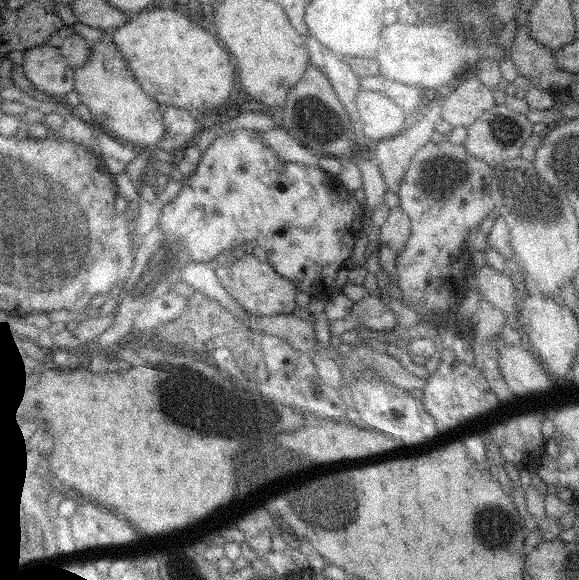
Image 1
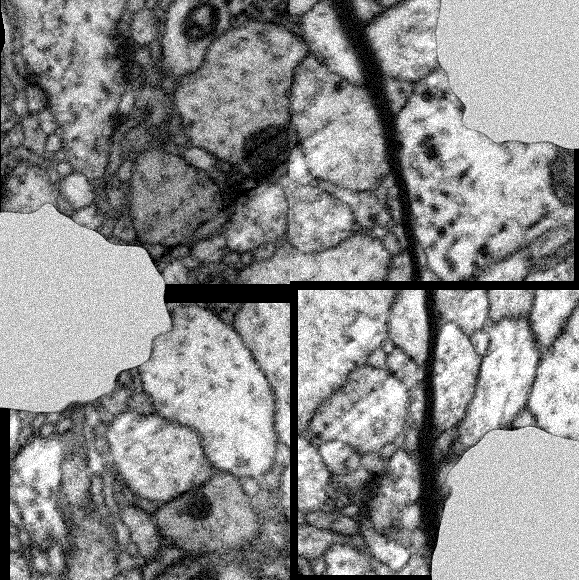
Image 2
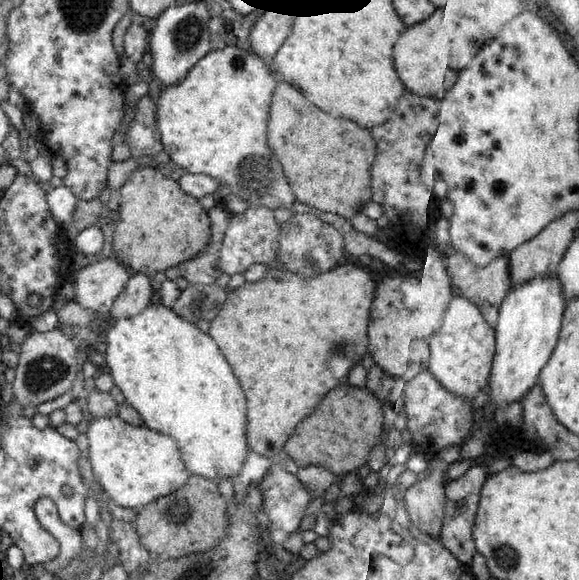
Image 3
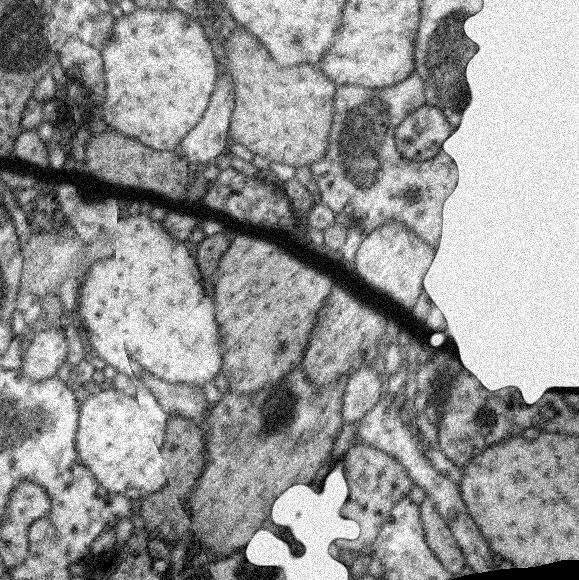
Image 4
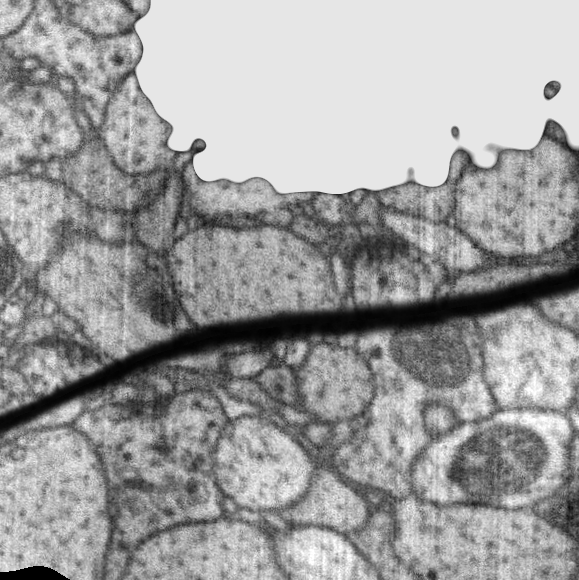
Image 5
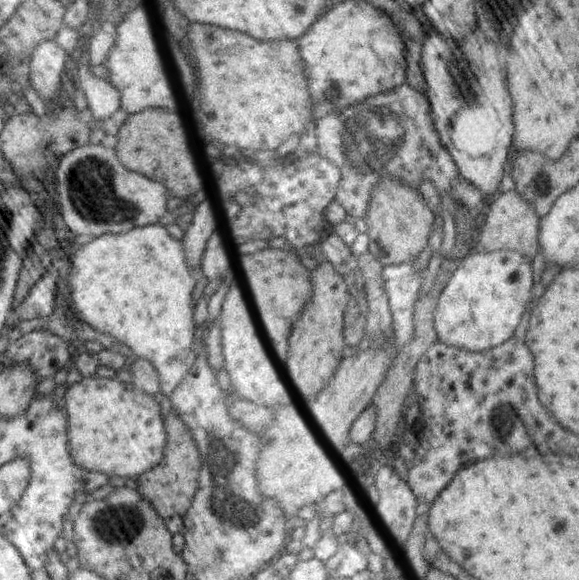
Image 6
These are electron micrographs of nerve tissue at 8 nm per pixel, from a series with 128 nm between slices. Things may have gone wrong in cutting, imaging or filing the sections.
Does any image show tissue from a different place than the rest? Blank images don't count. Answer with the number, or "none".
1

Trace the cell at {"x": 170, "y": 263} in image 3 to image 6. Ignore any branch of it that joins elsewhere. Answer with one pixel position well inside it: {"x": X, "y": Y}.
{"x": 180, "y": 150}

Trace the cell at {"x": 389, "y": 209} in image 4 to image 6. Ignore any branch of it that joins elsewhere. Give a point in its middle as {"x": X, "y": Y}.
{"x": 391, "y": 136}

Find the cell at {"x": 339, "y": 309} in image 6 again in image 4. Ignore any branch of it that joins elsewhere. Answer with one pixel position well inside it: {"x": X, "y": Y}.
{"x": 348, "y": 333}

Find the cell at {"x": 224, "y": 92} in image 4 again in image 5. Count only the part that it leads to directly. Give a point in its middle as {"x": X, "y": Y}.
{"x": 448, "y": 247}

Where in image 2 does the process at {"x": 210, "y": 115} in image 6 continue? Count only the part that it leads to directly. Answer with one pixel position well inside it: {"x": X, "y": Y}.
{"x": 353, "y": 134}

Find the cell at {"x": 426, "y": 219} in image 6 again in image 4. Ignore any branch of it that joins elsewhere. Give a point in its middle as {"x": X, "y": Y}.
{"x": 395, "y": 268}

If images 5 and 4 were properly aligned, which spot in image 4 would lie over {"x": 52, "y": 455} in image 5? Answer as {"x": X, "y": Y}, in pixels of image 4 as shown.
{"x": 487, "y": 487}

